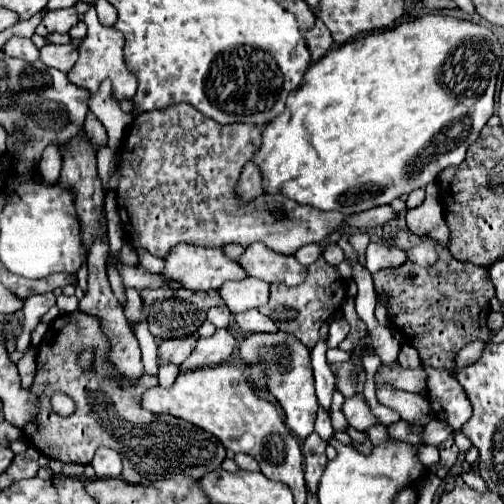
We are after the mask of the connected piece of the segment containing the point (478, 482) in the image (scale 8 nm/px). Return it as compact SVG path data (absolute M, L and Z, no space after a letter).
M468 471L464 472L461 475L465 483L468 486L472 487L474 490L476 490L477 492L485 493L489 491L485 481L480 477L480 475L477 472Z

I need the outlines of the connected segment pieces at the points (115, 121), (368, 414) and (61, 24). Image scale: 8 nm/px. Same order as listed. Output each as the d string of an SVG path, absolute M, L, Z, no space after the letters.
M105 81L101 85L101 91L91 97L91 113L109 129L109 147L117 149L123 141L123 133L127 131L127 125L131 125L133 115L123 113L119 109L119 103L111 97L111 83Z
M357 393L357 395L349 397L349 399L345 399L343 413L345 413L349 425L355 427L357 431L367 433L373 425L379 425L379 419L373 415L373 411L371 411L369 403L365 401L363 393Z
M75 7L69 9L57 9L57 11L49 11L43 21L37 27L37 35L49 35L49 33L69 33L69 29L79 21Z

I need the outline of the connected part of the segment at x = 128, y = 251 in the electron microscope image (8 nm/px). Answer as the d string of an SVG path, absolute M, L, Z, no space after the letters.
M129 242L125 243L122 247L119 254L119 259L121 263L125 265L134 266L139 263L137 254Z

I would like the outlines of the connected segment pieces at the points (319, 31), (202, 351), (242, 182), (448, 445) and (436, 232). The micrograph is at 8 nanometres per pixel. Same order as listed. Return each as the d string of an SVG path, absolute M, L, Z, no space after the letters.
M317 19L317 21L315 21L315 27L313 27L311 31L303 33L303 39L305 39L307 47L309 47L311 63L319 61L319 59L329 51L331 43L333 43L331 33L329 33L329 29L325 27L325 23L323 23L321 19Z
M217 329L211 337L201 337L199 345L187 357L187 363L181 365L181 369L195 369L203 365L219 365L231 359L231 353L237 347L237 339L227 329Z
M249 161L241 173L241 179L237 183L237 193L245 199L257 197L259 193L263 193L263 175L259 171L259 165L255 161Z
M449 437L443 445L441 445L441 459L443 459L443 467L437 471L437 475L439 477L445 477L447 475L447 471L449 471L449 467L453 467L453 463L455 463L455 459L457 459L457 453L459 453L459 449L457 449L457 445L455 445L455 441L453 441L453 437Z
M435 183L427 185L425 201L415 209L407 209L405 219L407 219L407 227L411 233L427 235L439 243L447 243L449 229L447 229L447 223L443 217L443 207L437 199L437 185Z

